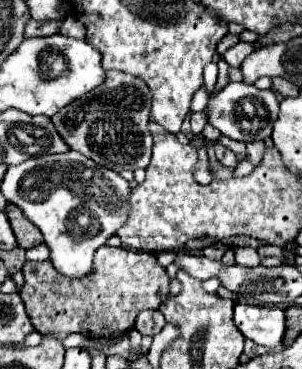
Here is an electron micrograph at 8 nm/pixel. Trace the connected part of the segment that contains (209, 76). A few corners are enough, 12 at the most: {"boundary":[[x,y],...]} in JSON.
{"boundary":[[211,62],[204,68],[205,91],[211,95],[217,85],[218,66]]}

